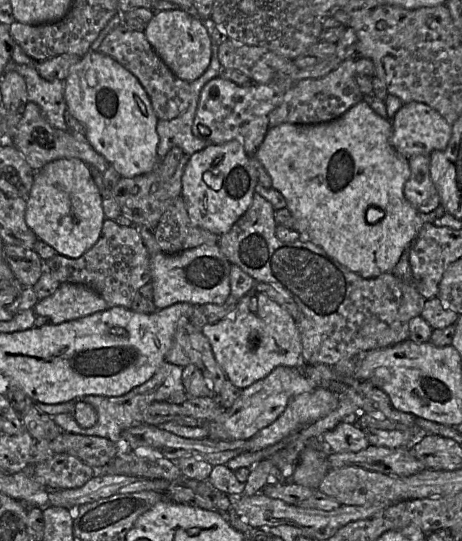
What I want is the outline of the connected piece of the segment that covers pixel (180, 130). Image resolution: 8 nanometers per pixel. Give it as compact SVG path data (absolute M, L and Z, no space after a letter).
M212 40L212 55L209 67L201 77L190 83L190 103L187 110L172 120L158 120L156 126L159 136L157 154L160 160L175 146L180 147L184 154L191 156L211 145L211 142L194 135L192 125L202 88L211 79L219 77L222 71L218 59L218 48L219 45Z

